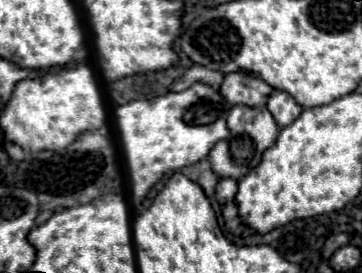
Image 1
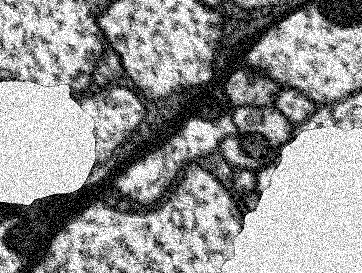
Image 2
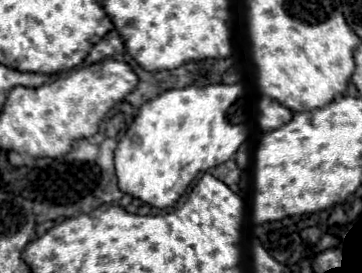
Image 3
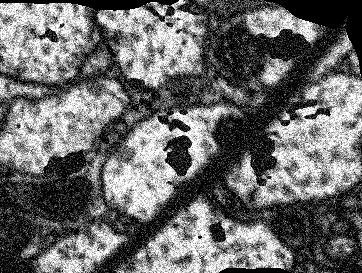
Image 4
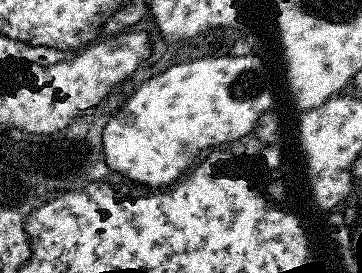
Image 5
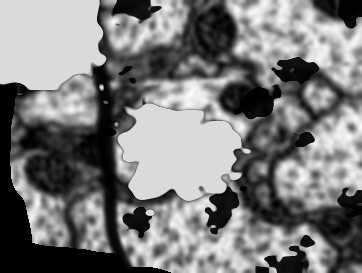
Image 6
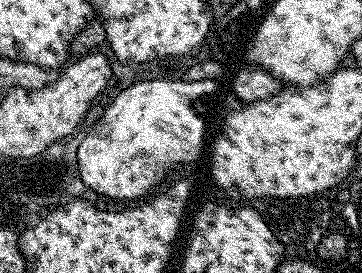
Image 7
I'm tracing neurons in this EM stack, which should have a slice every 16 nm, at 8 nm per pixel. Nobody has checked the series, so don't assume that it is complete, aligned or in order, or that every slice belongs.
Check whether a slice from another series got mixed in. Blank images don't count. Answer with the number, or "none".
none

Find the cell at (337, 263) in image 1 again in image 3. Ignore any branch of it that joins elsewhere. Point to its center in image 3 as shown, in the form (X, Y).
(328, 263)

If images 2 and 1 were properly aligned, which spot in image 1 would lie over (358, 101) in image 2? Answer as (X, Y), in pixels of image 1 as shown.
(343, 105)

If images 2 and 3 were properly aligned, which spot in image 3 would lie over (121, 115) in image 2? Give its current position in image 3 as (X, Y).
(108, 85)

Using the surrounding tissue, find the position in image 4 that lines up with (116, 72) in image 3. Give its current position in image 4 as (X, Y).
(111, 90)

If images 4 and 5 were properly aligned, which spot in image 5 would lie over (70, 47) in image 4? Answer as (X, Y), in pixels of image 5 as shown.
(92, 6)

